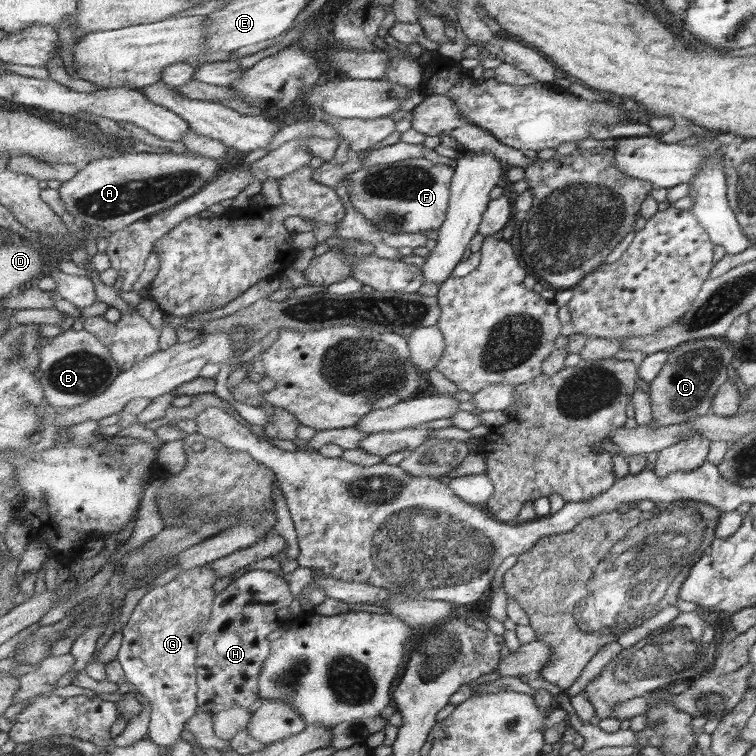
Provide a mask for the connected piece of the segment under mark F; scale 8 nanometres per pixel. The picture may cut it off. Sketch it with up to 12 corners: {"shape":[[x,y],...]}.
{"shape":[[426,158],[350,174],[385,234],[443,226],[455,169]]}

